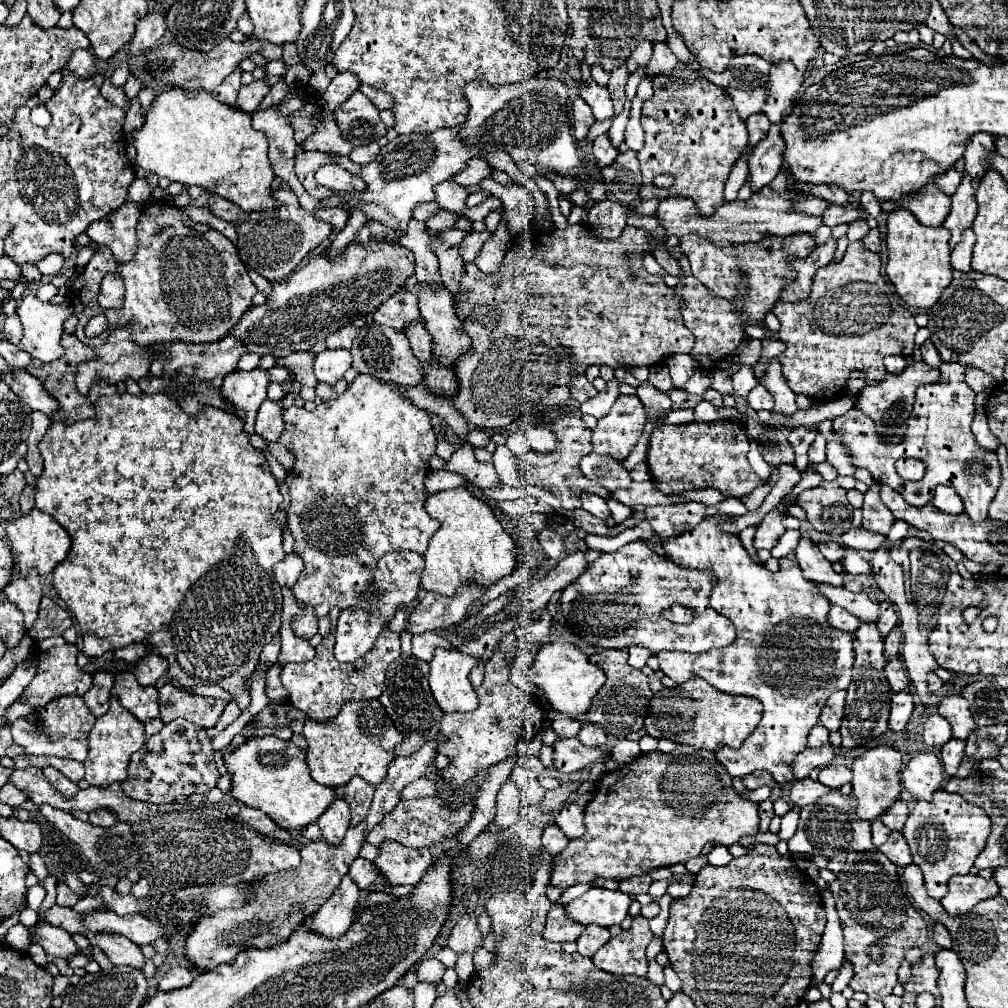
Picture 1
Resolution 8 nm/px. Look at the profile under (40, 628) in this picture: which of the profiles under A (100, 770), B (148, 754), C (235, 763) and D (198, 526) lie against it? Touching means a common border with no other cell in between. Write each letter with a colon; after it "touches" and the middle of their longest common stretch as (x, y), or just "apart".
A: apart
B: apart
C: apart
D: touches (67, 609)

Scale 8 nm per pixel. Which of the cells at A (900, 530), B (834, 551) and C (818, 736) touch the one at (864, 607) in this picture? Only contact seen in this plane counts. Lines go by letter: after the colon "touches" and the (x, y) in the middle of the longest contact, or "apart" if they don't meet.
A: apart
B: apart
C: apart

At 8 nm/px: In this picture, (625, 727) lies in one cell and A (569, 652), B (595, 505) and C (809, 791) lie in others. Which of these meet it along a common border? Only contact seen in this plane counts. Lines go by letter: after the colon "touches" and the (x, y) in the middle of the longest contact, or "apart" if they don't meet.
A: touches (601, 685)
B: apart
C: apart

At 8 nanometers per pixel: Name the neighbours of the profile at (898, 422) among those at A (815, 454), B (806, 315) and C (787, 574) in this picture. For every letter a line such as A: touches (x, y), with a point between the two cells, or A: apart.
A: apart
B: touches (877, 381)
C: apart

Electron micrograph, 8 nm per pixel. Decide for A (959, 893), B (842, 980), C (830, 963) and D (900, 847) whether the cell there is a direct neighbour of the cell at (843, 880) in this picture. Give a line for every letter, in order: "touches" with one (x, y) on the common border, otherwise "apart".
A: apart
B: touches (853, 969)
C: touches (838, 919)
D: touches (889, 859)

